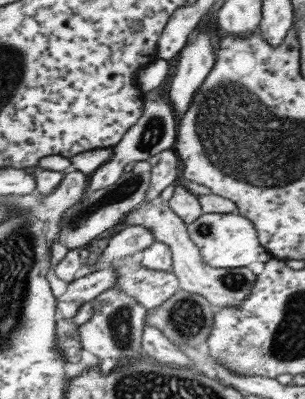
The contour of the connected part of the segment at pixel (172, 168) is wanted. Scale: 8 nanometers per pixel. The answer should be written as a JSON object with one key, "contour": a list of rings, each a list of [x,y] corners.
{"contour":[[[172,148],[153,155],[147,162],[151,169],[144,201],[158,200],[158,196],[164,188],[179,181],[180,163]]]}

